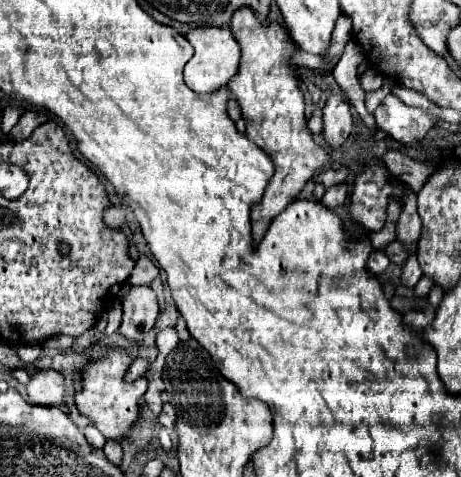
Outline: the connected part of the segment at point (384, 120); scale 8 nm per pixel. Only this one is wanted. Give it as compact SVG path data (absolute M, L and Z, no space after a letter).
M389 94L375 110L377 128L385 130L393 140L411 144L423 138L437 122L439 122L439 108L435 110L421 110L403 104L397 96Z

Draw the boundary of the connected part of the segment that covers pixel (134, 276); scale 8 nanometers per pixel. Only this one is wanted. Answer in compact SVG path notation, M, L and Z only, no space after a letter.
M141 256L141 260L135 264L135 268L129 276L129 284L151 284L157 276L159 276L157 266L149 258Z

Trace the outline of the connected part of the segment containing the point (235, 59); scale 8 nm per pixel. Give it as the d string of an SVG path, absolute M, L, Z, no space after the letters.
M195 28L187 34L187 40L195 48L193 58L185 66L185 82L195 92L217 92L229 84L239 72L241 48L229 28Z

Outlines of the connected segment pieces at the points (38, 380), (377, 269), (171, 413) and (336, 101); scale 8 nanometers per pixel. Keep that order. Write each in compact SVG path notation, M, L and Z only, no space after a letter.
M39 370L31 376L27 384L27 396L29 402L39 406L51 406L61 404L65 394L65 380L61 372L55 370Z
M373 250L373 254L369 256L369 260L367 260L367 264L365 264L365 270L371 272L371 274L381 274L381 272L389 266L387 260L389 260L389 258L385 256L385 252Z
M165 404L165 406L163 406L163 412L159 414L159 422L161 422L163 426L167 426L167 428L173 428L173 426L175 426L175 418L177 418L175 408L173 408L171 404Z
M333 94L323 106L323 138L331 148L341 148L351 134L349 100L345 94Z

